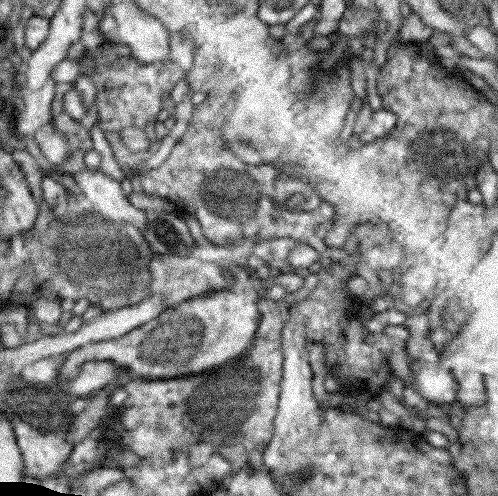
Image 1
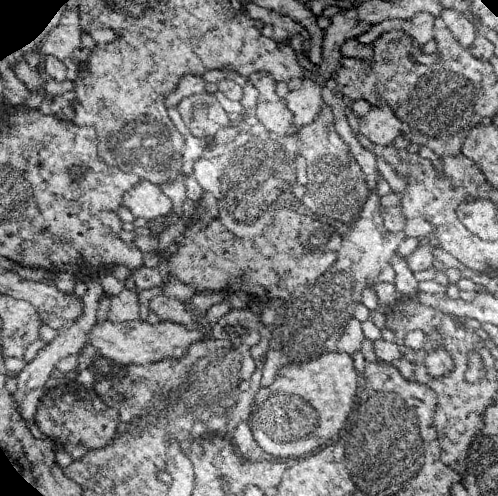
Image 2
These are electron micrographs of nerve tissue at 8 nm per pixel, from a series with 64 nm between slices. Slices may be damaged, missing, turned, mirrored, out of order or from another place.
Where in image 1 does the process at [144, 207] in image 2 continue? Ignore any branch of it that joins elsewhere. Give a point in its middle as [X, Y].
[123, 23]

